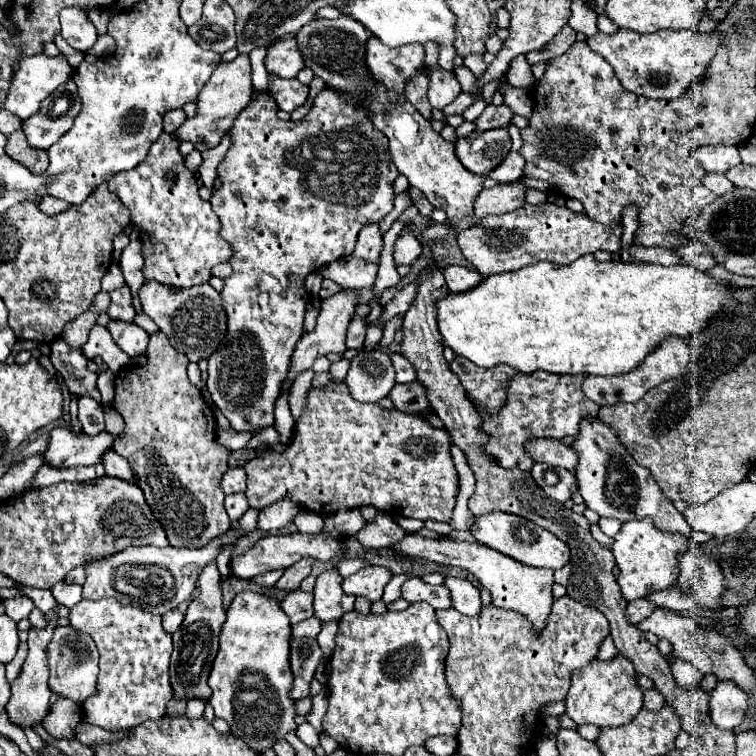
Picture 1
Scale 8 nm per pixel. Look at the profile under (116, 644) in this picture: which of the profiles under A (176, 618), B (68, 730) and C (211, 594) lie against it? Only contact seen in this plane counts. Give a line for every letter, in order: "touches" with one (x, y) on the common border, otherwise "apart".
A: touches (164, 628)
B: touches (81, 712)
C: touches (169, 666)

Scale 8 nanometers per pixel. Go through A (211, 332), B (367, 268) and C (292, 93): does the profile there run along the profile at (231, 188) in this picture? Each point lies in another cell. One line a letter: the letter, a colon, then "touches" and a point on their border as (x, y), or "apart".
A: touches (226, 324)
B: touches (335, 260)
C: touches (272, 99)

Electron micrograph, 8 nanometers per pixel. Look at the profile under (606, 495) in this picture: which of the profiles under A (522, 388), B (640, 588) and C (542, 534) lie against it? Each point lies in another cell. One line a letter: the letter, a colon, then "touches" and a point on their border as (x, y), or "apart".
A: touches (582, 421)
B: touches (658, 527)
C: apart

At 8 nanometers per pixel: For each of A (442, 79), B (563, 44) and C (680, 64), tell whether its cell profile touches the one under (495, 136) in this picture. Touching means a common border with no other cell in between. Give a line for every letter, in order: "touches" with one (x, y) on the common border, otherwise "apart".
A: apart
B: apart
C: apart

